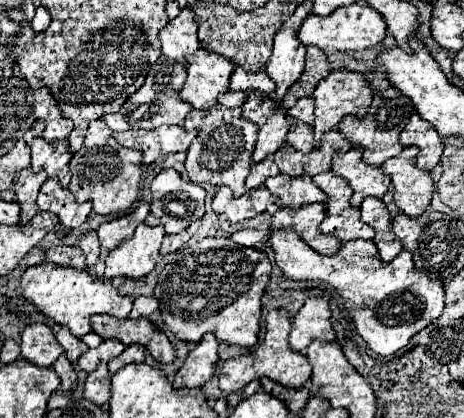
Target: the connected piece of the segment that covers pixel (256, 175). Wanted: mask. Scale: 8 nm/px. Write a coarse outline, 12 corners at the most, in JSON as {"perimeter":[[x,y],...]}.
{"perimeter":[[272,158],[254,164],[246,188],[264,186],[272,176]]}

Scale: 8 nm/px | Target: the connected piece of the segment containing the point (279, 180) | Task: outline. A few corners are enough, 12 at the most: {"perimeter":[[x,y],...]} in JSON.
{"perimeter":[[278,174],[266,180],[278,208],[324,202],[310,176]]}

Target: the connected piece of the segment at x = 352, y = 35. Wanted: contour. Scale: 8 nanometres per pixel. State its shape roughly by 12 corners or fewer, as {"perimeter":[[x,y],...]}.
{"perimeter":[[360,4],[310,14],[298,40],[326,52],[380,44],[386,22]]}

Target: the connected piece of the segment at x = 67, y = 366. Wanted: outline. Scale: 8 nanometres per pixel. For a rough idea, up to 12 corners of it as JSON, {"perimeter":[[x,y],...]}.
{"perimeter":[[62,356],[54,362],[62,390],[70,390],[76,382],[76,370]]}

